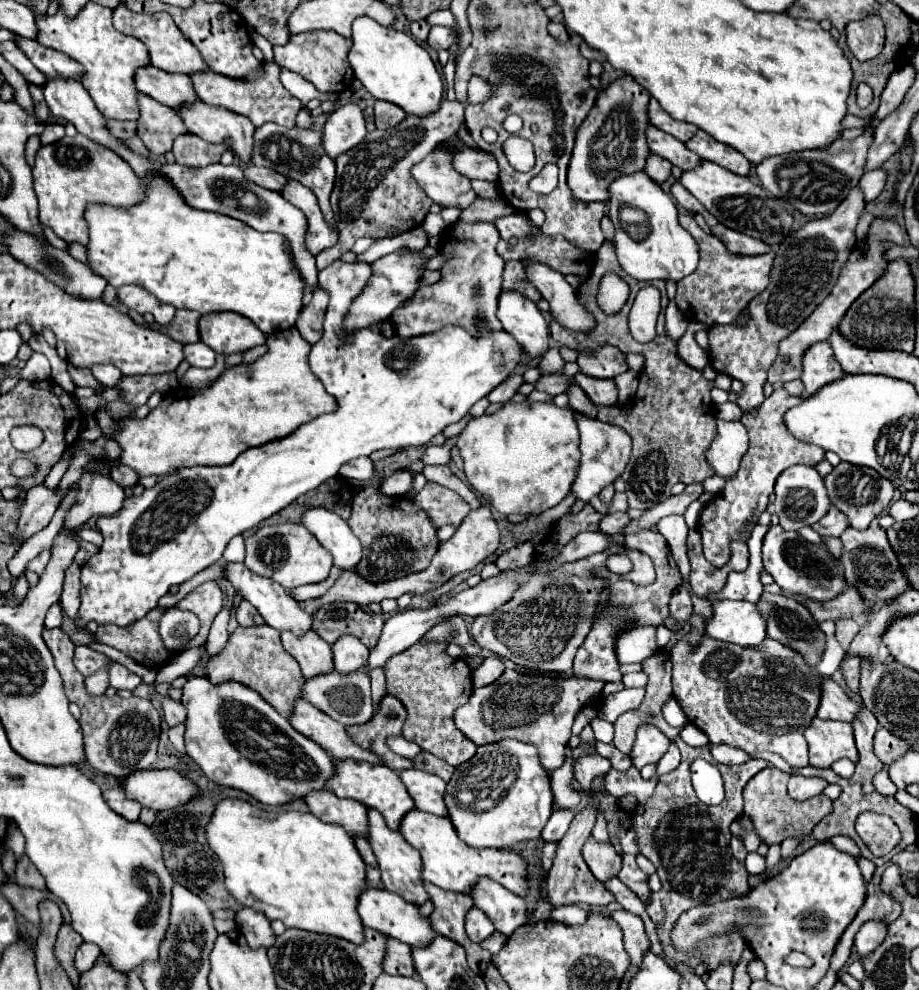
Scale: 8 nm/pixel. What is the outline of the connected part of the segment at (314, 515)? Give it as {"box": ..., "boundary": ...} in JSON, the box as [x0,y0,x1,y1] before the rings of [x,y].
{"box":[301,508,361,570],"boundary":[[[309,508],[301,520],[309,532],[333,554],[333,564],[341,570],[351,570],[361,560],[361,542],[353,536],[347,522],[325,508]]]}

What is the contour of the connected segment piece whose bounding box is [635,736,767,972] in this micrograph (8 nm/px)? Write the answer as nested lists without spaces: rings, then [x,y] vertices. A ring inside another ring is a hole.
[[[679,736],[673,740],[681,752],[681,764],[677,770],[663,774],[657,782],[655,792],[647,798],[643,806],[635,808],[635,832],[639,840],[641,854],[653,862],[657,874],[663,882],[663,888],[651,896],[651,904],[647,912],[657,926],[663,950],[669,960],[675,963],[684,963],[695,969],[699,964],[706,964],[708,971],[715,970],[721,964],[732,964],[734,967],[739,962],[746,946],[739,933],[732,932],[728,935],[717,935],[702,942],[696,951],[689,953],[677,951],[671,940],[671,930],[675,920],[683,912],[693,906],[701,904],[715,904],[721,900],[745,896],[749,892],[747,870],[745,864],[739,862],[729,848],[731,832],[729,824],[743,814],[743,788],[745,784],[761,772],[767,762],[765,760],[747,760],[741,766],[725,766],[717,764],[723,780],[725,780],[725,800],[717,806],[707,806],[697,800],[695,790],[691,786],[689,764],[695,758],[705,758],[707,762],[715,764],[709,752],[709,746],[687,746]]]

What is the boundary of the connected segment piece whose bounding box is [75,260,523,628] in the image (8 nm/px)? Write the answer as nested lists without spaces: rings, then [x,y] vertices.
[[[341,260],[319,272],[319,286],[331,292],[331,304],[325,316],[323,338],[313,344],[309,364],[327,392],[335,396],[339,410],[333,414],[323,414],[311,424],[299,426],[297,432],[283,440],[275,440],[259,448],[249,448],[243,452],[243,456],[227,466],[179,468],[163,476],[141,496],[125,498],[123,508],[117,516],[99,518],[97,528],[105,540],[101,552],[91,556],[89,562],[81,566],[83,588],[81,608],[75,620],[77,628],[83,628],[91,620],[97,624],[115,624],[119,628],[127,628],[133,622],[145,618],[147,612],[157,606],[159,598],[165,596],[171,586],[179,586],[193,578],[197,572],[215,564],[233,536],[255,528],[259,522],[277,514],[299,496],[337,476],[341,464],[347,460],[369,456],[381,448],[409,448],[429,444],[431,438],[437,436],[445,426],[459,422],[477,400],[485,398],[519,364],[523,348],[505,330],[475,338],[461,326],[445,326],[437,332],[413,336],[409,340],[399,336],[383,338],[379,330],[363,330],[355,332],[355,340],[351,340],[347,348],[335,348],[335,328],[339,328],[339,320],[343,320],[347,304],[355,300],[355,292],[363,288],[367,276],[371,276],[369,264],[347,264]]]

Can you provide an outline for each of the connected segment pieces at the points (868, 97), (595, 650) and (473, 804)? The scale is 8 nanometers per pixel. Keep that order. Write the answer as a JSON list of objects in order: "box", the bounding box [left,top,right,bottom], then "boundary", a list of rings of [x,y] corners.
[{"box":[856,84,873,108],"boundary":[[[859,84],[856,90],[856,102],[860,108],[866,108],[872,100],[873,92],[867,84]]]},{"box":[573,530,682,682],"boundary":[[[639,530],[637,534],[629,534],[625,536],[625,546],[629,548],[637,548],[641,552],[645,552],[647,556],[651,556],[655,570],[657,570],[657,580],[649,586],[635,586],[633,582],[615,582],[611,584],[611,606],[607,606],[599,620],[593,622],[591,632],[587,634],[583,646],[577,650],[575,662],[573,662],[573,672],[577,676],[583,678],[591,678],[591,680],[603,680],[603,682],[621,682],[621,670],[619,670],[619,660],[615,654],[615,636],[619,636],[625,628],[629,626],[663,626],[665,620],[669,618],[669,600],[673,590],[682,582],[680,574],[671,550],[665,542],[665,538],[655,532],[655,530]]]},{"box":[445,738,553,848],"boundary":[[[507,738],[495,744],[479,746],[477,754],[467,764],[455,768],[455,776],[447,784],[445,804],[449,808],[449,818],[465,844],[473,848],[511,848],[517,842],[541,836],[541,830],[553,810],[549,772],[539,762],[539,752],[531,744]]]}]

